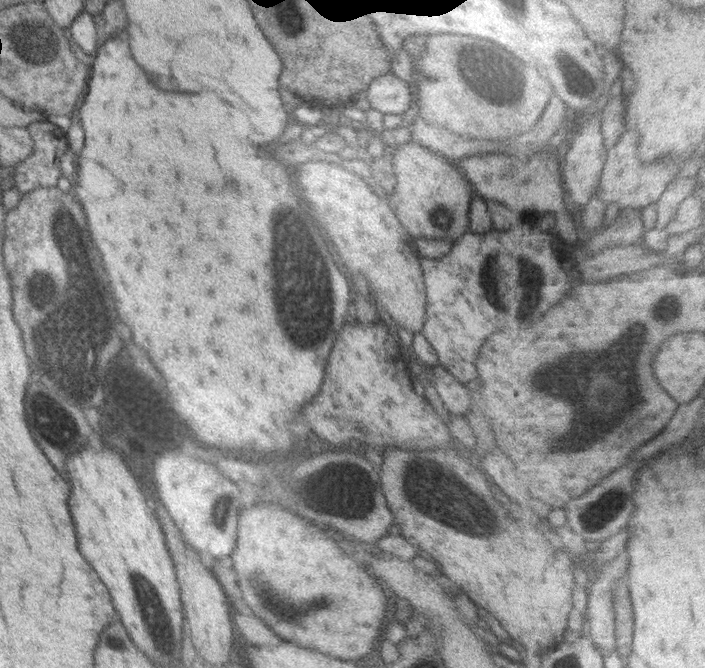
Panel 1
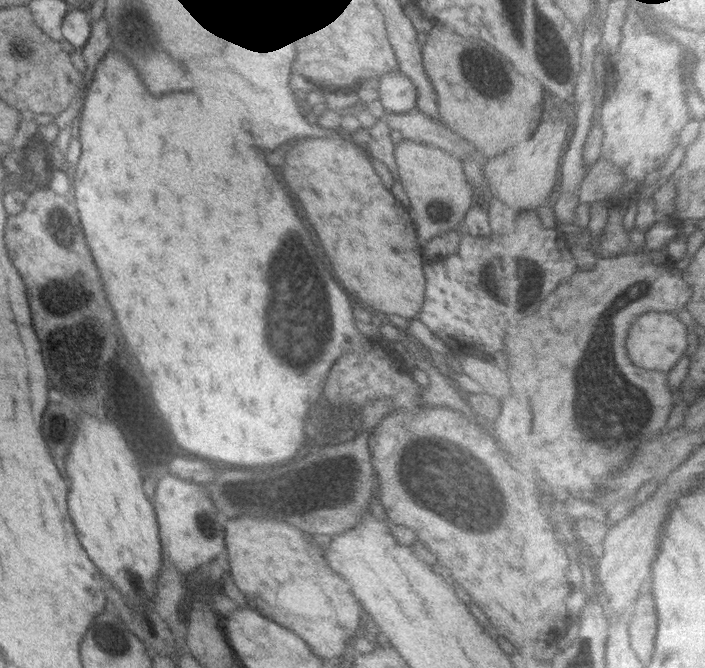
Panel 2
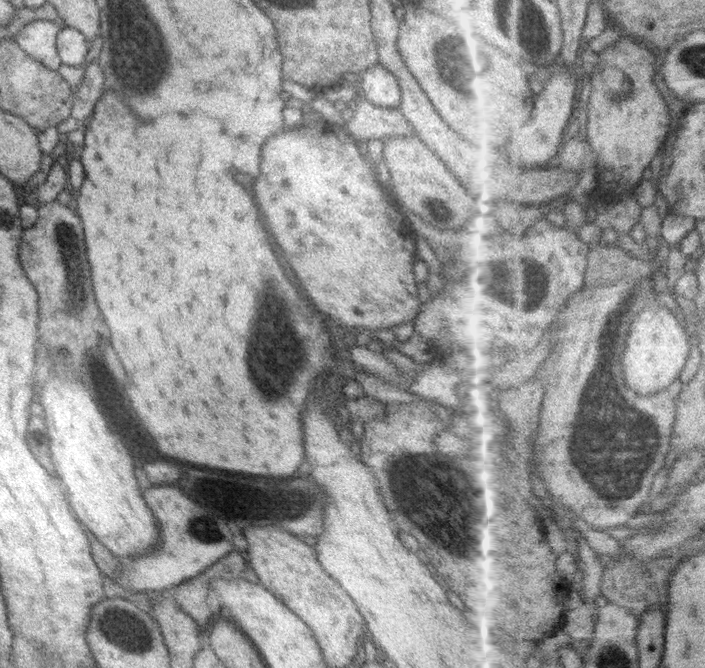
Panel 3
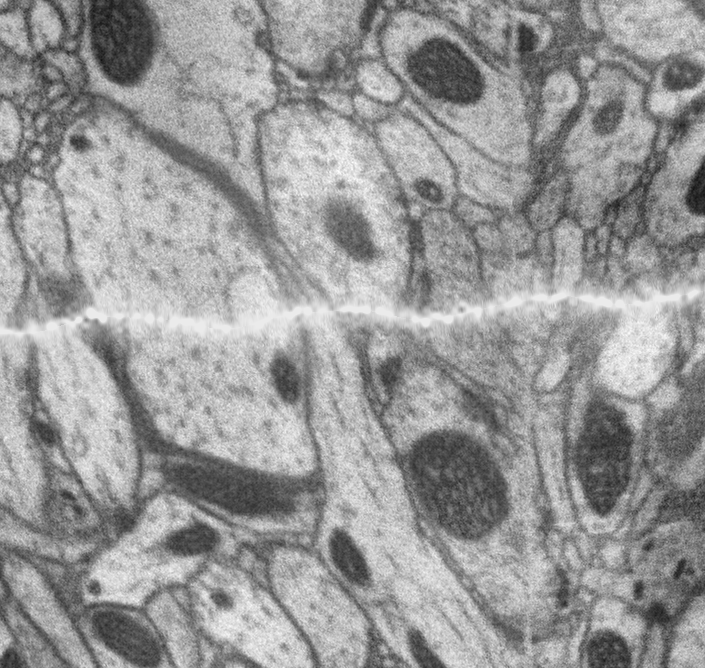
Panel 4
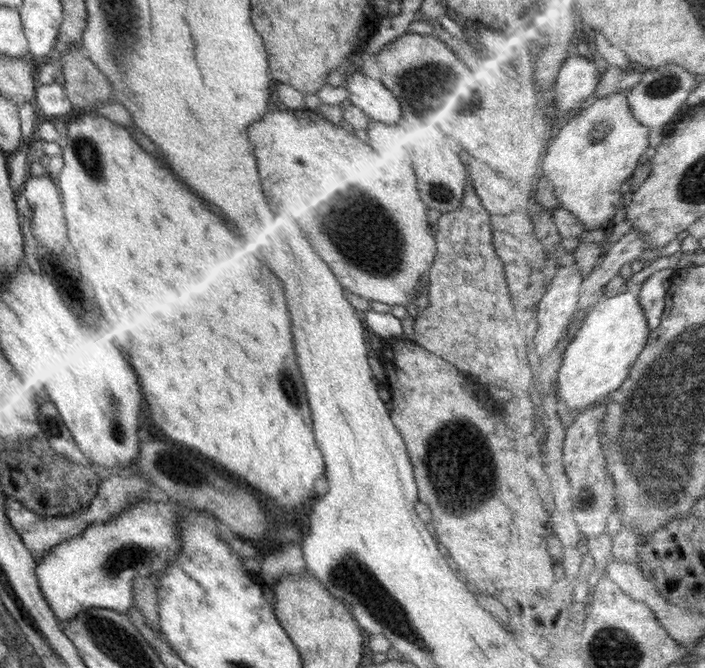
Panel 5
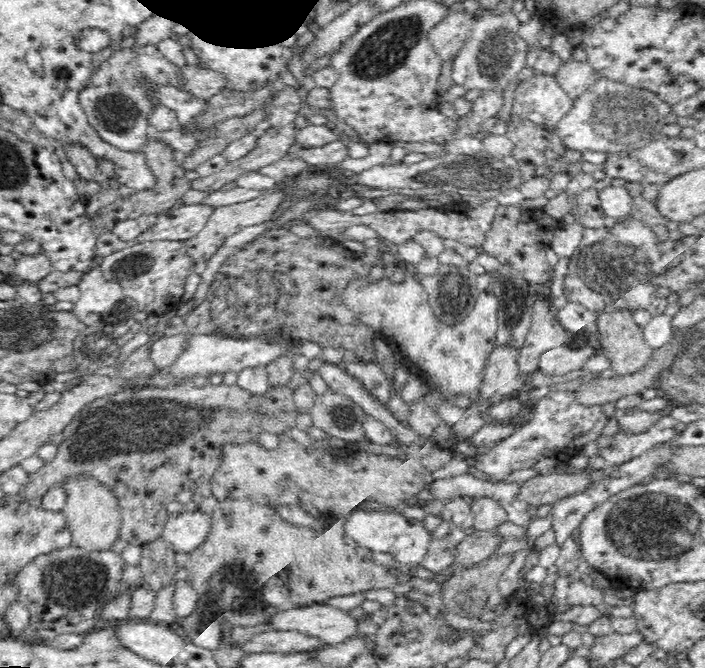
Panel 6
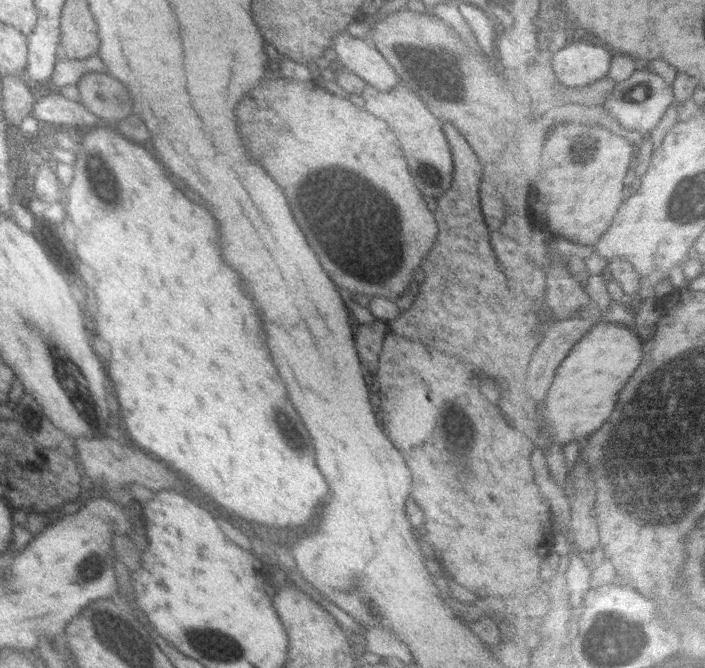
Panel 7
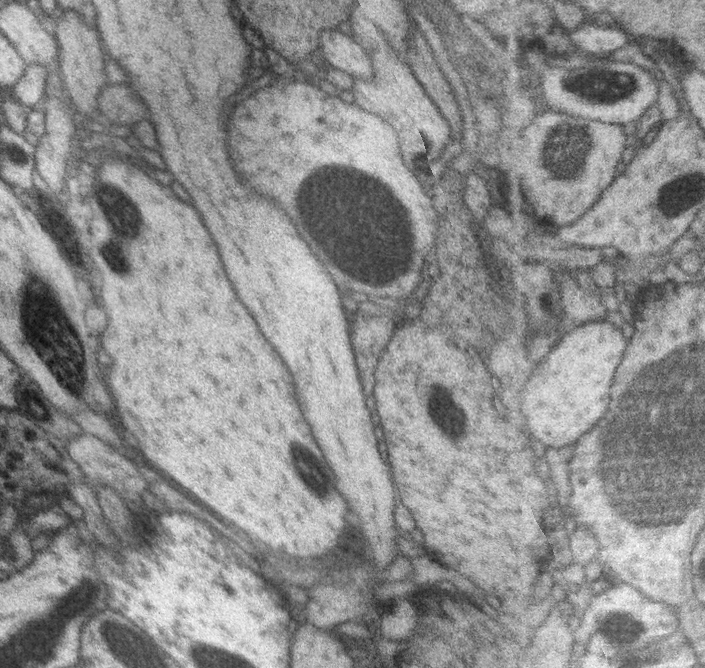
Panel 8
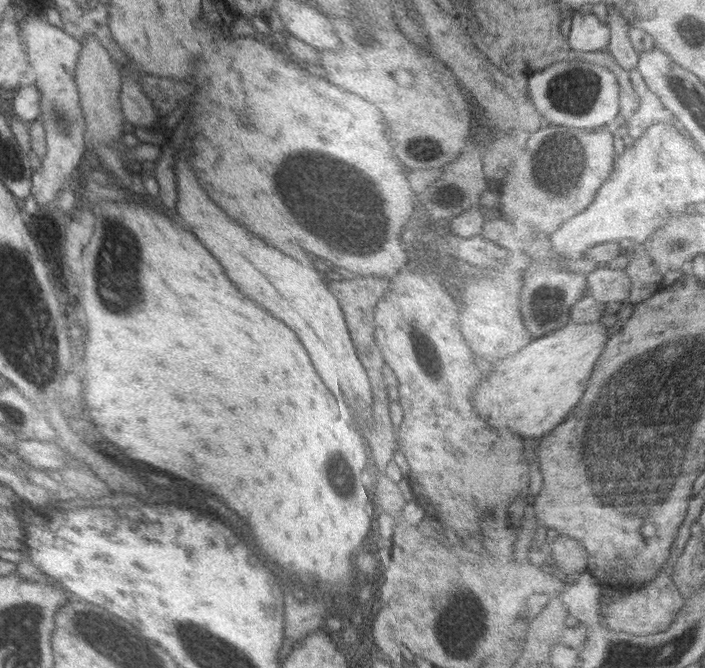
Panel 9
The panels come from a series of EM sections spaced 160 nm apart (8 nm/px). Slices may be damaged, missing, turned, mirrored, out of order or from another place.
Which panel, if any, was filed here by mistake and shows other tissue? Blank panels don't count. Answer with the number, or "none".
6

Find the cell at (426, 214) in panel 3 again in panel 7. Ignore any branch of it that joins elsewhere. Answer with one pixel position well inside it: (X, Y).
(421, 136)

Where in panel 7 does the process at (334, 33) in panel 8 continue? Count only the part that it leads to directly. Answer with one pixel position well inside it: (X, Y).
(357, 56)

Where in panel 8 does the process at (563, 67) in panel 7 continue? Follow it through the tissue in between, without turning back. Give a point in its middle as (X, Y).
(599, 42)

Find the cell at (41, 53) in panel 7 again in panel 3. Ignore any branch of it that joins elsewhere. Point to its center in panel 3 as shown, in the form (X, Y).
(71, 47)

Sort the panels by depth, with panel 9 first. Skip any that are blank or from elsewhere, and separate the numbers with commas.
9, 8, 7, 5, 4, 3, 2, 1

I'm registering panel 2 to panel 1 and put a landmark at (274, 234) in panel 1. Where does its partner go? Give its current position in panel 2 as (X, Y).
(278, 234)

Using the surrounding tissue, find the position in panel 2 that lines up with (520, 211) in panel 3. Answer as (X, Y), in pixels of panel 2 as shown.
(514, 224)

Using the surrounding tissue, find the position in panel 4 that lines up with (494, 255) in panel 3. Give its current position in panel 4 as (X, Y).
(492, 258)

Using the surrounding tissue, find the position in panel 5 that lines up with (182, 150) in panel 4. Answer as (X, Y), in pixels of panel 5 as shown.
(184, 157)

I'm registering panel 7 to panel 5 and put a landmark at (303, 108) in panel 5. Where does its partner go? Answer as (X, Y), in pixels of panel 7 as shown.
(309, 86)

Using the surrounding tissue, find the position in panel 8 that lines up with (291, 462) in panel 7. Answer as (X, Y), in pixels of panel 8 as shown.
(301, 483)

